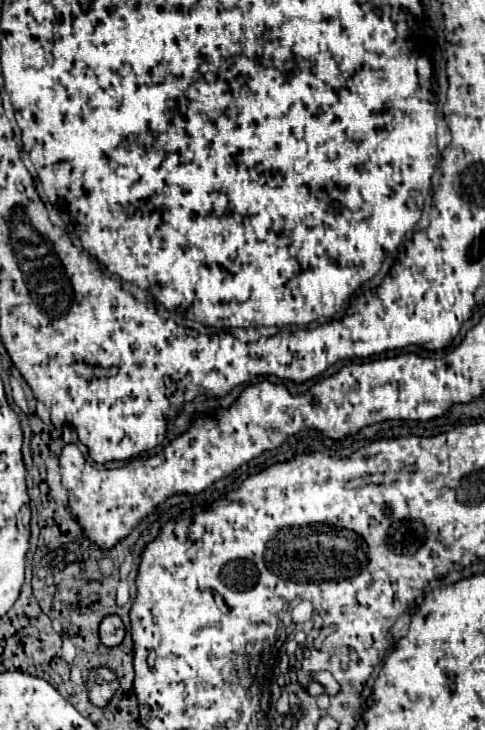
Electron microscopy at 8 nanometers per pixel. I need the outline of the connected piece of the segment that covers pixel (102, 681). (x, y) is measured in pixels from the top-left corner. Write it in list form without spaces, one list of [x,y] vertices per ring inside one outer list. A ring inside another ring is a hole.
[[[99,667],[99,669],[93,669],[87,677],[87,691],[89,691],[89,701],[97,707],[105,707],[111,697],[115,695],[119,687],[119,679],[117,675],[107,669],[107,667]]]

